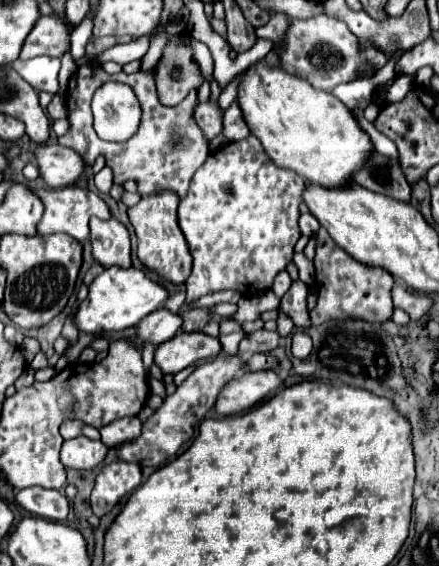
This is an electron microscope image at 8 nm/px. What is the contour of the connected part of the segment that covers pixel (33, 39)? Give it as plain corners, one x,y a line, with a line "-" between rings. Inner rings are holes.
39,17
37,25
25,39
25,45
21,49
21,61
27,61
31,57
49,55
49,57
61,57
69,49
69,33
67,27
53,19
53,17

